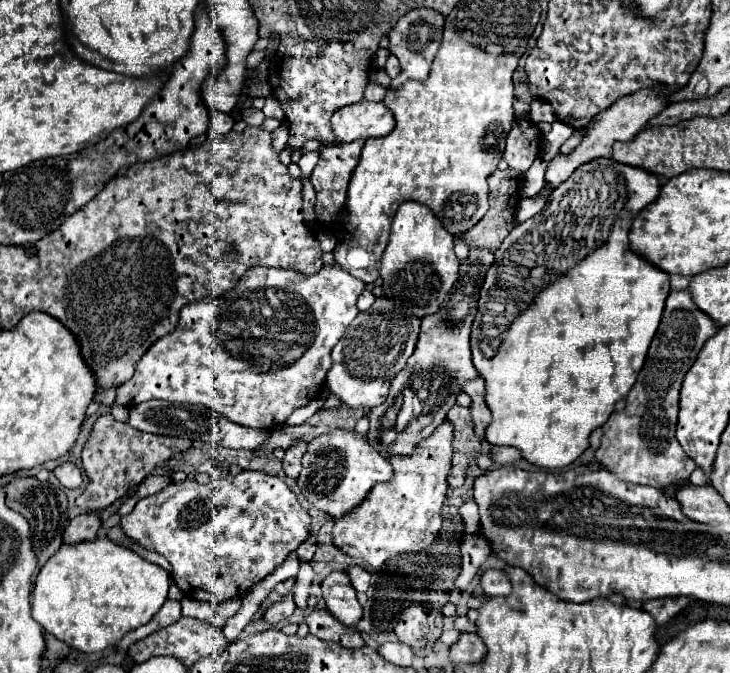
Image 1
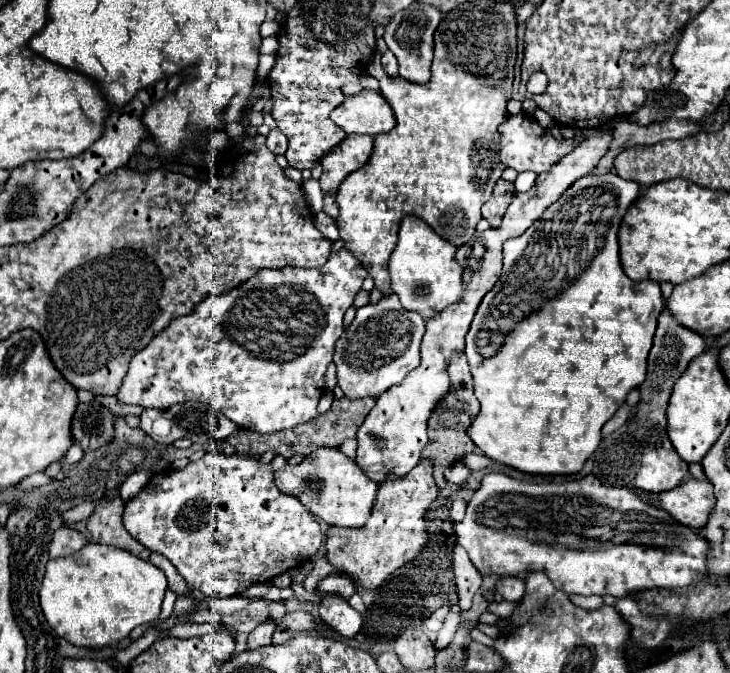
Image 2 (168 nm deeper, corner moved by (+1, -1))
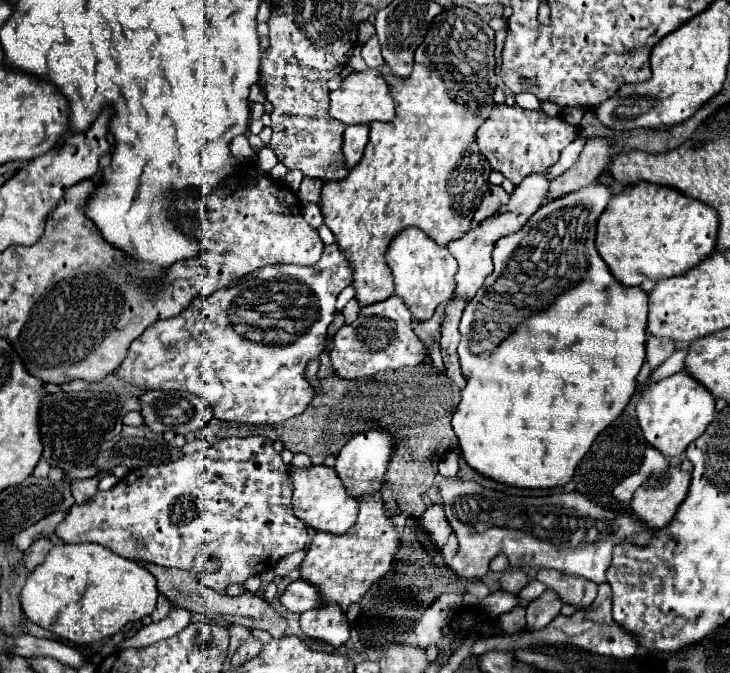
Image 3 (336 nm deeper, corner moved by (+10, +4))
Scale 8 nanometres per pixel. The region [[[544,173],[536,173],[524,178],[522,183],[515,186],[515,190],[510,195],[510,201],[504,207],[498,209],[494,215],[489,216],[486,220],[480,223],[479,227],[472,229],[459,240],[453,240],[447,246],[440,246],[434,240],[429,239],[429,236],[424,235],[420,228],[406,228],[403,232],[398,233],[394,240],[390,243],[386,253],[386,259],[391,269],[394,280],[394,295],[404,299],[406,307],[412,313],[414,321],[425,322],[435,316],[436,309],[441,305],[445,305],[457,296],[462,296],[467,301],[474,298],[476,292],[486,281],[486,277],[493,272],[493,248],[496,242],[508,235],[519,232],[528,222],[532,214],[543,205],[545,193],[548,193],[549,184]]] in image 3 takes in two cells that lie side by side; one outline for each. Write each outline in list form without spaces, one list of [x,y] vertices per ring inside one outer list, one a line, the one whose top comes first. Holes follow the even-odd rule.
[[[536,173],[524,178],[522,183],[515,186],[515,190],[510,195],[510,201],[504,207],[498,209],[494,215],[489,216],[480,223],[479,227],[472,229],[459,240],[453,240],[447,245],[450,255],[452,255],[458,263],[458,272],[456,272],[455,280],[457,288],[455,288],[455,297],[462,296],[467,301],[474,298],[476,292],[486,281],[486,277],[493,272],[493,248],[496,242],[508,235],[519,232],[528,222],[532,214],[543,205],[545,193],[548,193],[549,184],[544,173]]]
[[[406,228],[390,243],[386,259],[394,280],[394,295],[404,299],[414,321],[425,322],[435,316],[436,309],[455,298],[455,280],[458,263],[450,255],[447,246],[440,246],[420,228]]]

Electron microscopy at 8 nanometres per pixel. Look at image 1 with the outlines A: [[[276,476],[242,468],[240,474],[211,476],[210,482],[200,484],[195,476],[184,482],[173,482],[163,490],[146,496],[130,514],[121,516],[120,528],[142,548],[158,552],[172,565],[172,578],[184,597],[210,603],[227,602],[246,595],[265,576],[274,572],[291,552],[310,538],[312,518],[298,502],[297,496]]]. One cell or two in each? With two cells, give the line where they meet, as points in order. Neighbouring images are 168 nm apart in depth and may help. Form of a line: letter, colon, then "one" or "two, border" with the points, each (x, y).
A: one

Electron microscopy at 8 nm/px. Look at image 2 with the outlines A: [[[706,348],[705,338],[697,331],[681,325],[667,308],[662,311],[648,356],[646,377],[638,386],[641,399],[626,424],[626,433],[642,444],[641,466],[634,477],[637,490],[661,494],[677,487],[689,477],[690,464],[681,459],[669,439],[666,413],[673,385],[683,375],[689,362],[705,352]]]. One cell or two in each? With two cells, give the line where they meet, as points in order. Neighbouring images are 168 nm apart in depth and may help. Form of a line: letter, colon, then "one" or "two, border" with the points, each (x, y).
A: one

